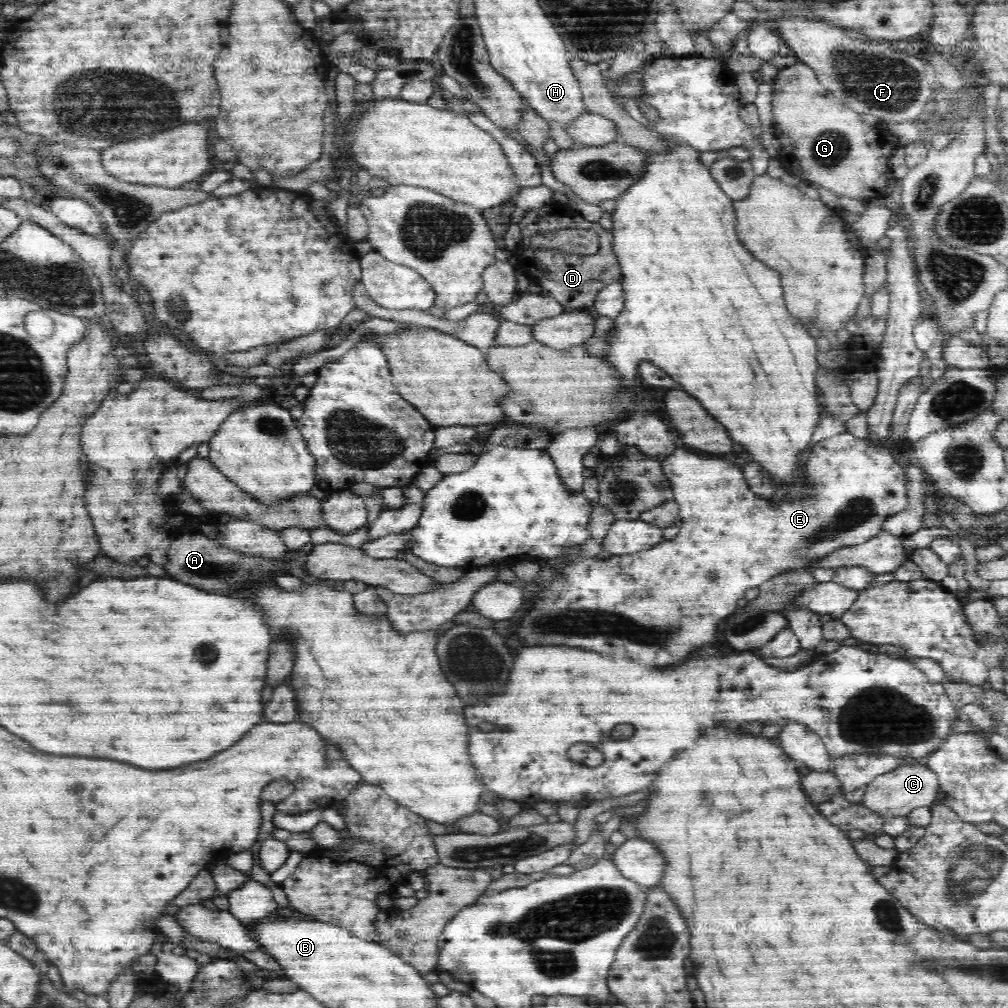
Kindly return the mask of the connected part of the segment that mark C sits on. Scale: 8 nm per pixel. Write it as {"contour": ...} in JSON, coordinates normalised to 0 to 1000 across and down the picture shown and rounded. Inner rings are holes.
{"contour":[[[912,753],[909,756],[895,758],[885,766],[869,770],[859,779],[859,785],[853,798],[870,805],[874,808],[875,814],[879,815],[886,811],[899,811],[907,802],[923,801],[926,794],[930,792],[932,784],[933,777],[930,767],[919,759],[918,754]]]}

